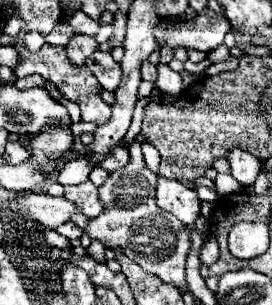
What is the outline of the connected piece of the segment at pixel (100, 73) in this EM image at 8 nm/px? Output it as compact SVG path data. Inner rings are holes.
M93 52L87 58L87 66L105 90L115 92L117 84L121 84L121 66L113 60L111 52Z

